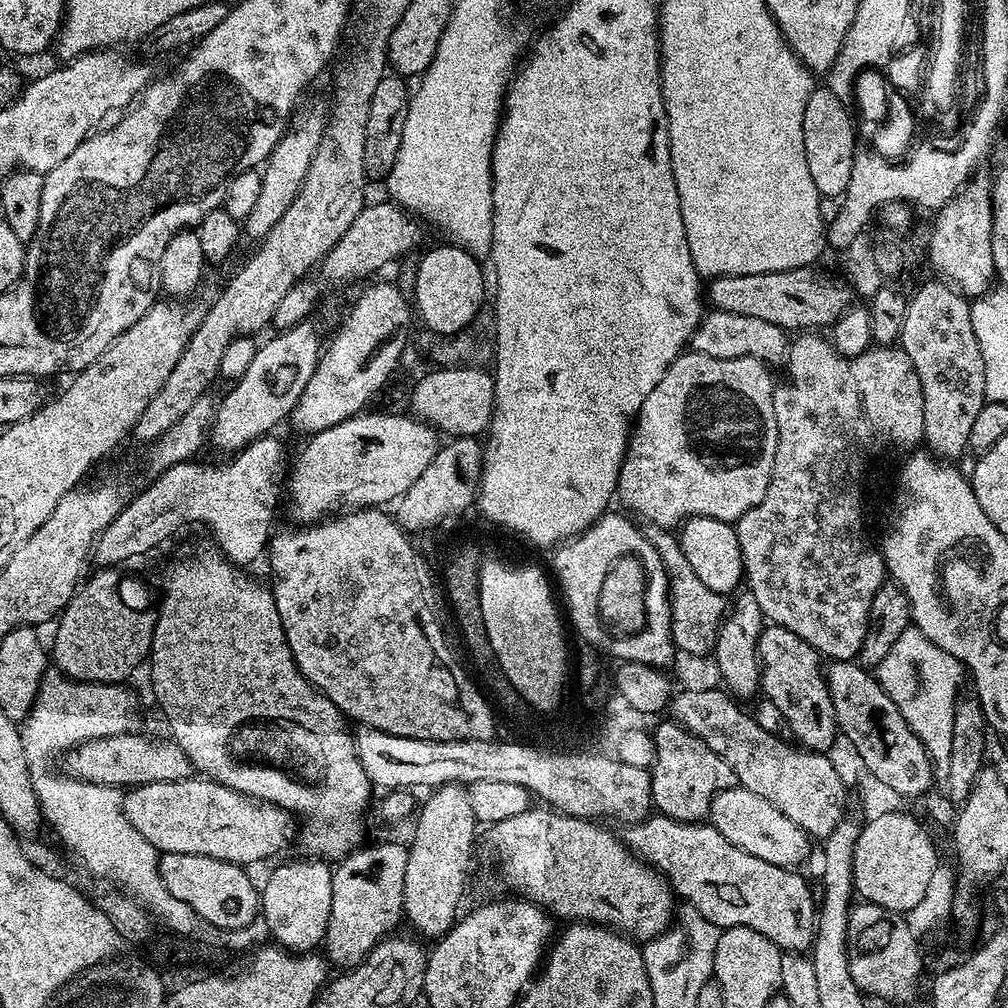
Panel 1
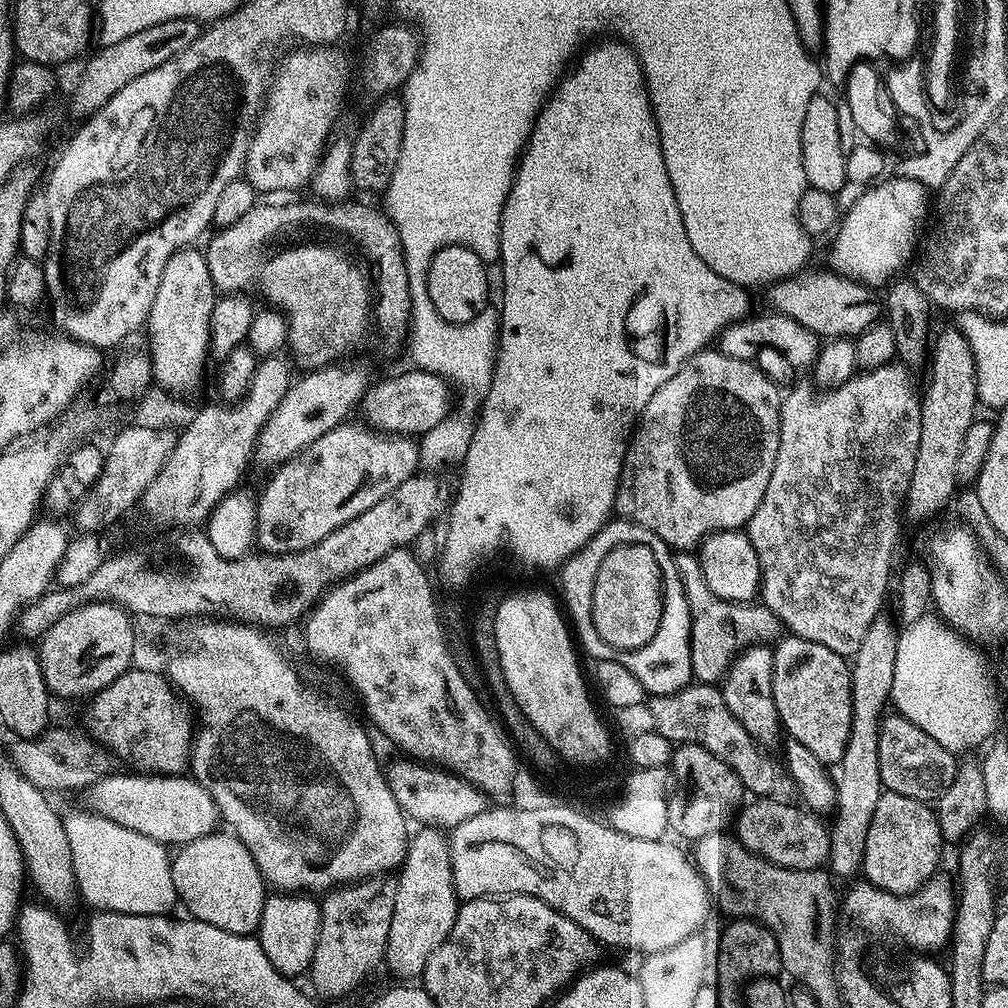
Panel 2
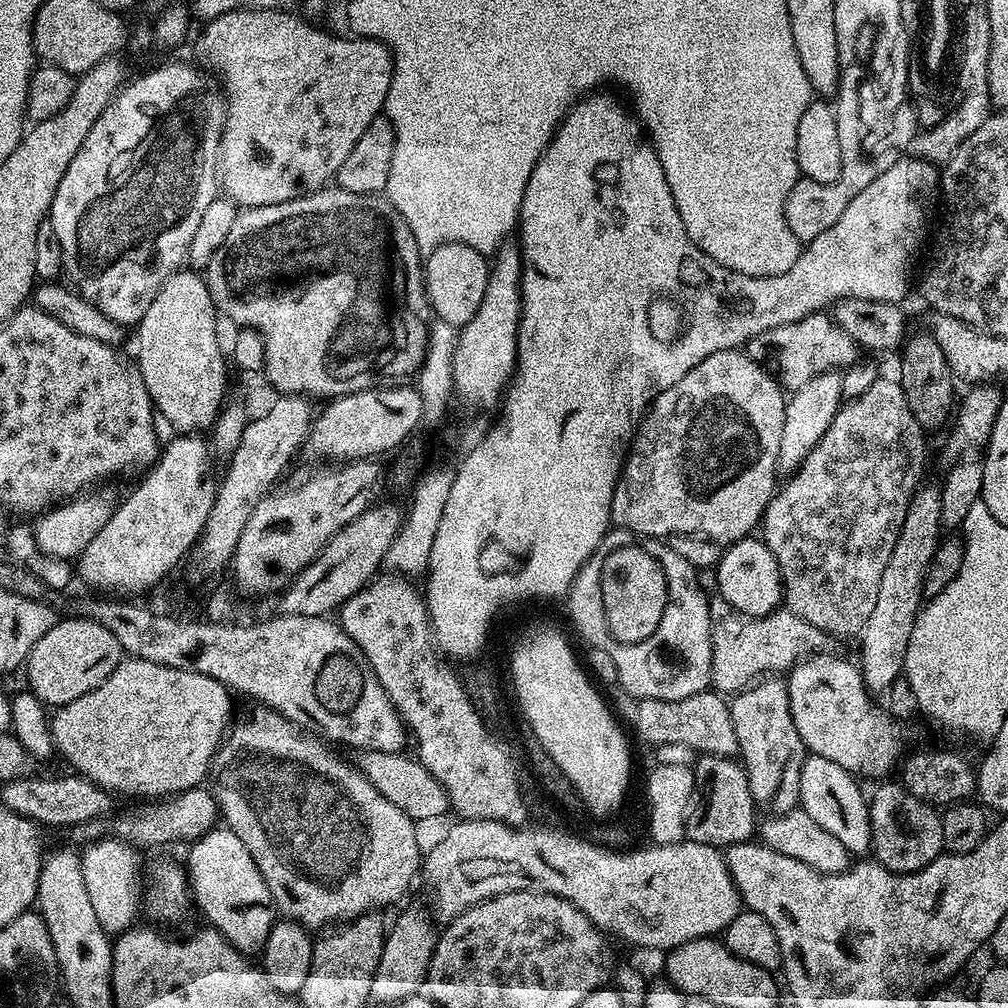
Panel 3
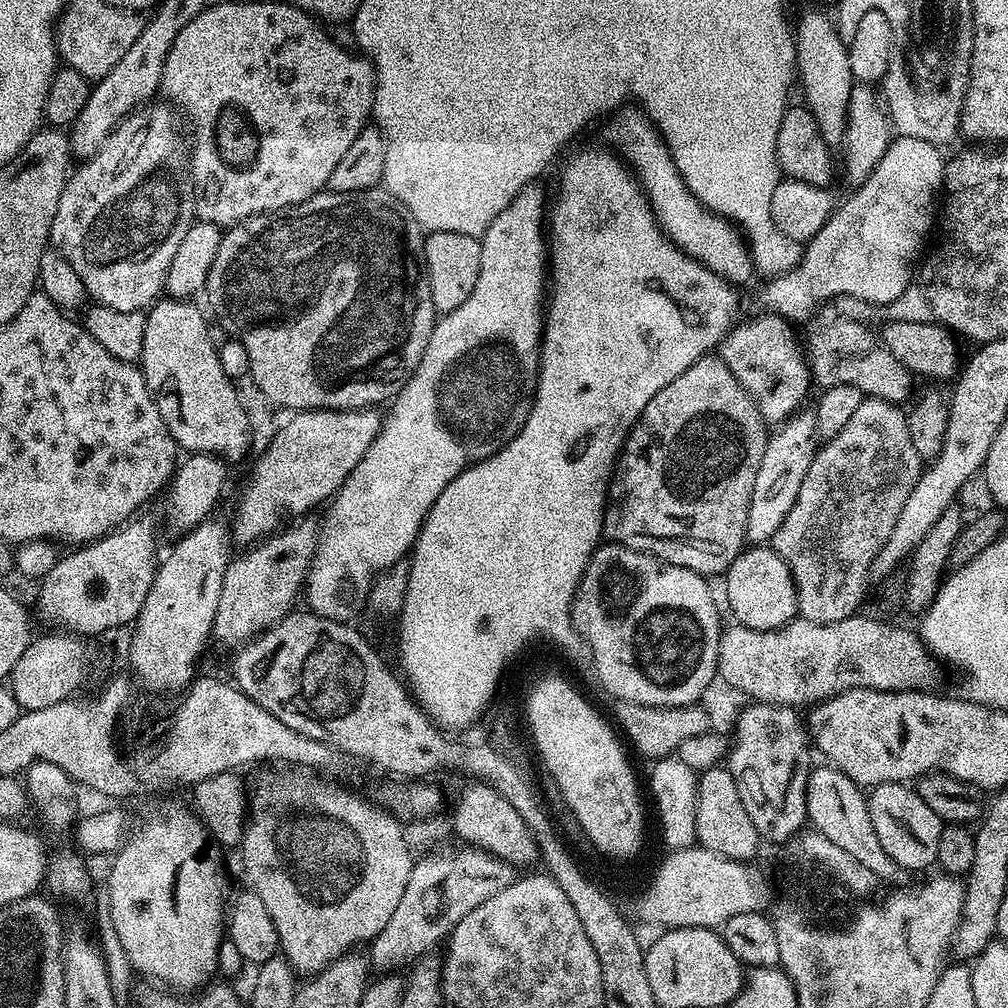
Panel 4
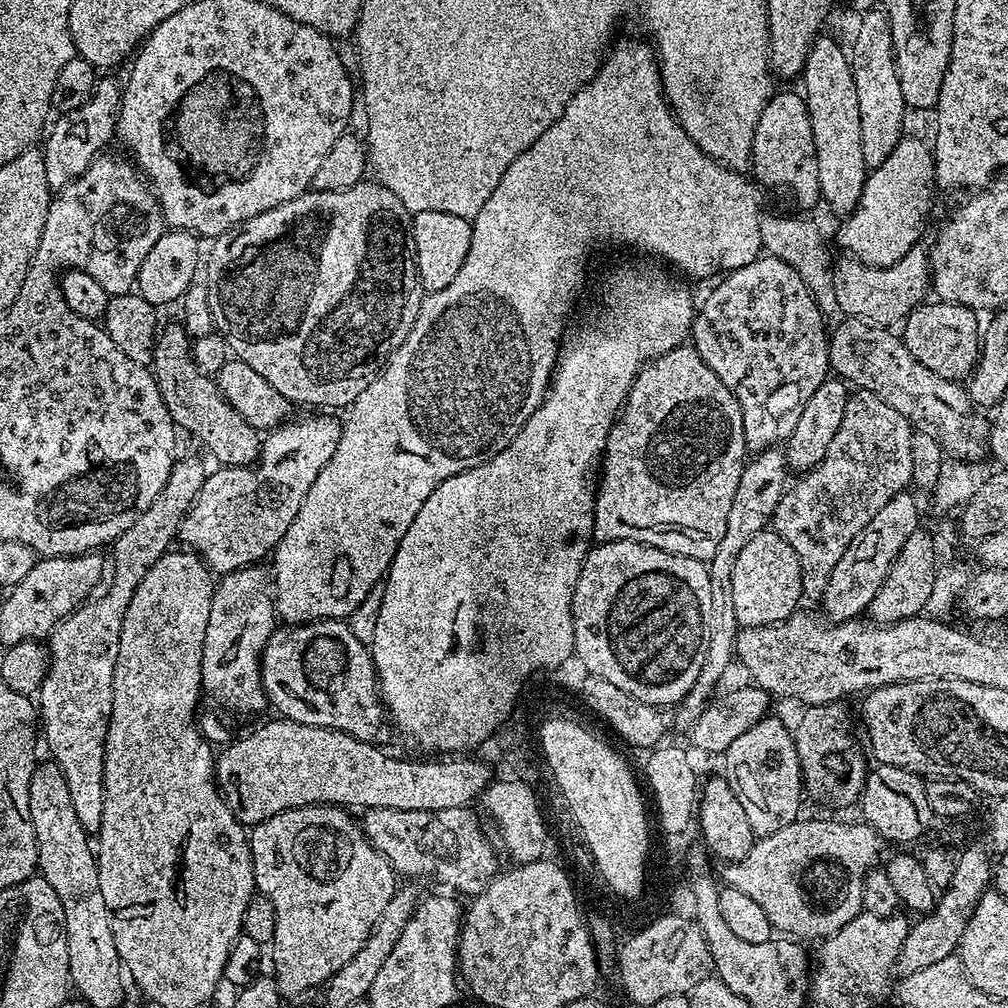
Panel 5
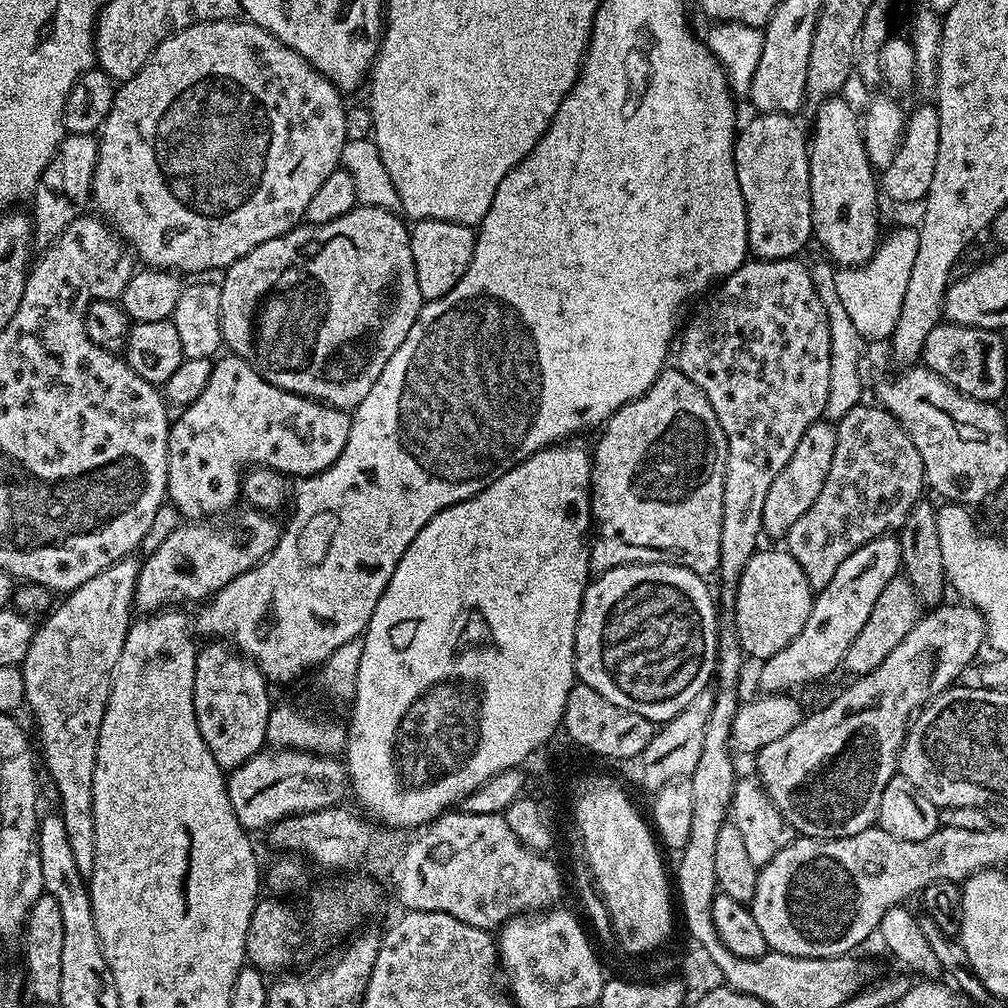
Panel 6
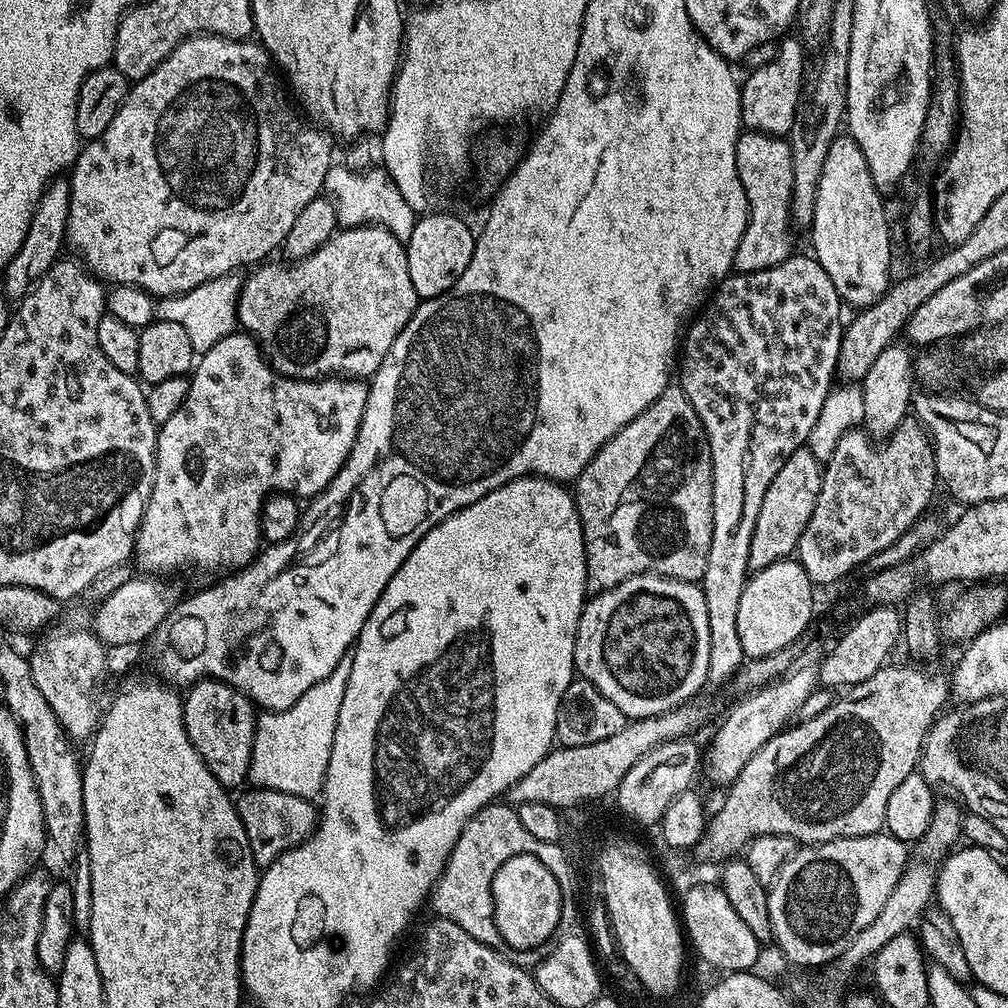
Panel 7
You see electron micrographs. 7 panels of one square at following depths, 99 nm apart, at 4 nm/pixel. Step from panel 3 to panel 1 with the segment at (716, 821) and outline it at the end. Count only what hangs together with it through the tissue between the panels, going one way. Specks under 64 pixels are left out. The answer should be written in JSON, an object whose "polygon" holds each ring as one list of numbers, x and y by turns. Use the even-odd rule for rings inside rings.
{"polygon":[[671,718,660,720,651,735,656,751,650,767,652,808,659,815,681,820,683,824,703,821,709,815,712,799,720,791,737,786,734,770,730,770,730,766,702,742,702,738,690,734]]}

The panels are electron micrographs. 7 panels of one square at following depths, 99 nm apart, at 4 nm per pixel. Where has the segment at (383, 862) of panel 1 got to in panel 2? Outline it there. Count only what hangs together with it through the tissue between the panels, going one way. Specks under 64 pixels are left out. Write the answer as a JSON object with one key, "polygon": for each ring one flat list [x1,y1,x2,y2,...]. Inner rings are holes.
{"polygon":[[381,874,354,884,345,884,329,891,319,901,320,933,310,969,317,997,350,995,371,974,372,967,385,959,384,951,390,938,390,918,394,918,395,893,395,879,391,875]]}

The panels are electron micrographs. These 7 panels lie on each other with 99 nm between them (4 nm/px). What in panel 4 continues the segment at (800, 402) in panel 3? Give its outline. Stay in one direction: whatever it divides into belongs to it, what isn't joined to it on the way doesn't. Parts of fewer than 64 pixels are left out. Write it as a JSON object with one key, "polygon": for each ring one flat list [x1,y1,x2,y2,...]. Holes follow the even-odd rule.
{"polygon":[[798,410,789,416,768,437,762,463,758,466,758,478,754,478,754,494,746,518,745,537,749,545,764,546,771,541,786,514,790,514,790,506,794,506,794,498,798,498,798,490,802,490,802,478,806,478,806,470,810,470,810,462,816,456,816,414,812,410,804,411]]}

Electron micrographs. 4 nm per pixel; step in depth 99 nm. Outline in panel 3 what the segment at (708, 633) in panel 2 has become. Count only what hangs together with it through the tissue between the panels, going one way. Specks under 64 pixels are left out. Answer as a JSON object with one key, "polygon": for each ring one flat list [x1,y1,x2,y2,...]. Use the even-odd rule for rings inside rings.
{"polygon":[[716,598,711,601,712,625,710,626,710,642,712,643,712,679,711,687,721,694,735,694,756,683,757,680,769,674,784,674,791,669,798,659,800,647,804,639,810,635,807,622,781,606,775,612,765,616,751,616,738,612,730,607,725,600]]}

